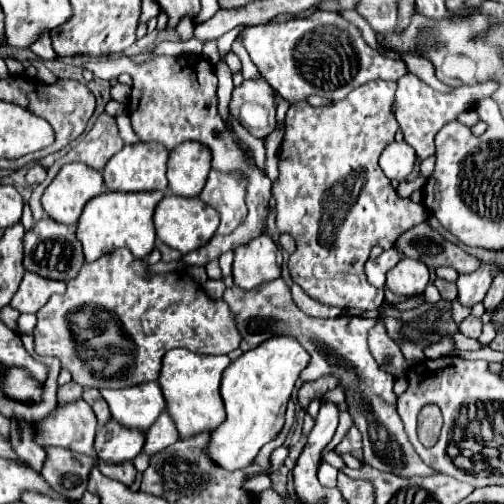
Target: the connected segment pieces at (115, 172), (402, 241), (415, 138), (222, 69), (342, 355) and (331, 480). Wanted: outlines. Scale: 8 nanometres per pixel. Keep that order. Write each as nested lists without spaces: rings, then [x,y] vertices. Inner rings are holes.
[[[134,143],[124,145],[104,167],[104,185],[108,191],[166,191],[166,159],[168,151],[160,143]]]
[[[420,223],[418,227],[412,227],[410,231],[402,233],[396,239],[396,247],[404,253],[404,257],[420,259],[428,267],[452,267],[458,273],[472,273],[480,259],[474,255],[468,255],[458,245],[446,241],[438,231],[428,227],[426,223]]]
[[[408,73],[402,79],[398,79],[398,91],[396,91],[396,103],[394,103],[394,115],[396,121],[400,123],[400,129],[404,133],[404,141],[414,147],[416,155],[420,159],[426,159],[434,153],[434,137],[436,133],[450,121],[458,117],[464,109],[474,109],[476,103],[484,97],[490,97],[496,91],[494,81],[478,83],[476,87],[470,89],[454,89],[450,95],[442,95],[428,87],[424,81],[420,81],[416,75]]]
[[[221,60],[216,64],[215,71],[218,78],[218,111],[222,119],[228,123],[228,127],[230,127],[230,129],[233,131],[233,128],[228,119],[228,104],[231,100],[233,89],[235,88],[233,83],[233,75],[228,65]]]
[[[276,279],[274,283],[264,283],[262,287],[244,291],[240,287],[226,289],[224,301],[228,301],[230,311],[234,313],[236,327],[242,335],[240,349],[248,351],[258,347],[262,341],[266,341],[272,335],[296,335],[296,339],[310,351],[310,363],[300,373],[302,381],[314,381],[326,373],[338,375],[342,387],[346,389],[346,403],[348,411],[354,419],[354,425],[360,429],[364,439],[364,461],[384,473],[394,473],[398,477],[426,477],[436,475],[438,471],[428,467],[420,455],[414,451],[412,443],[408,441],[408,435],[404,433],[402,421],[396,413],[396,395],[392,391],[394,377],[382,371],[374,357],[368,351],[366,337],[368,331],[376,325],[376,319],[366,317],[352,317],[352,315],[340,315],[336,319],[316,319],[304,315],[290,297],[290,287]]]
[[[322,461],[322,465],[318,467],[318,481],[320,481],[320,485],[324,485],[328,489],[336,487],[336,473],[338,473],[338,469],[334,469],[332,465]]]

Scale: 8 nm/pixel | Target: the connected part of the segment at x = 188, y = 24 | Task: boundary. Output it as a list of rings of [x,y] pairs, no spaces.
[[[182,17],[176,25],[178,33],[180,33],[180,39],[187,41],[193,37],[194,25],[192,25],[192,19],[190,17]]]

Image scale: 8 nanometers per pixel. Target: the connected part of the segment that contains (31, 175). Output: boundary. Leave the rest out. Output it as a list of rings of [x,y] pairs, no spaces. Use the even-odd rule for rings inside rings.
[[[34,163],[26,173],[28,183],[40,183],[40,181],[44,181],[44,177],[46,177],[46,167],[42,167],[40,163]]]

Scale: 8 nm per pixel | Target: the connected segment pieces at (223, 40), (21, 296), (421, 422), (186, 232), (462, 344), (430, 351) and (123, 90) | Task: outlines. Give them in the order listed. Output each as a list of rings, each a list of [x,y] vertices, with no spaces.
[[[242,25],[242,27],[236,27],[236,29],[232,29],[232,31],[228,31],[226,35],[222,35],[222,37],[218,39],[218,49],[220,49],[222,59],[224,59],[224,55],[230,51],[230,47],[232,47],[234,39],[238,37],[238,33],[242,33],[242,31],[244,31],[244,25]]]
[[[26,271],[18,293],[10,301],[10,307],[14,307],[20,313],[38,313],[40,307],[50,299],[50,295],[62,291],[66,291],[64,281],[42,279],[40,275],[32,275]]]
[[[426,405],[418,415],[418,437],[420,437],[420,443],[426,445],[426,447],[432,447],[438,441],[440,427],[442,427],[442,415],[440,415],[438,407]]]
[[[166,193],[164,199],[156,207],[154,225],[156,225],[156,235],[162,243],[186,255],[188,251],[198,249],[202,243],[206,243],[216,233],[218,213],[210,205],[202,203],[198,197],[178,197],[178,195]]]
[[[456,333],[454,341],[456,341],[456,349],[460,349],[460,351],[478,351],[478,349],[482,349],[482,343],[478,339],[470,339],[462,333]]]
[[[445,335],[440,342],[430,345],[423,352],[426,359],[437,359],[449,355],[452,350],[454,350],[453,339]]]
[[[117,83],[110,89],[111,98],[122,103],[125,103],[129,100],[130,93],[131,87],[121,83]]]

